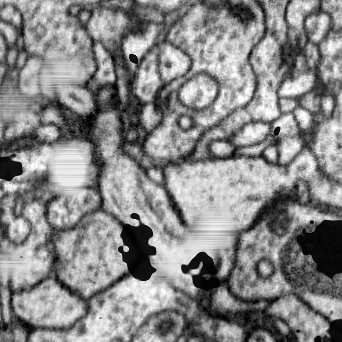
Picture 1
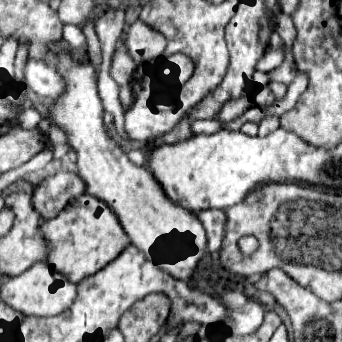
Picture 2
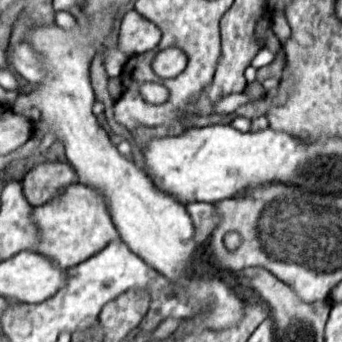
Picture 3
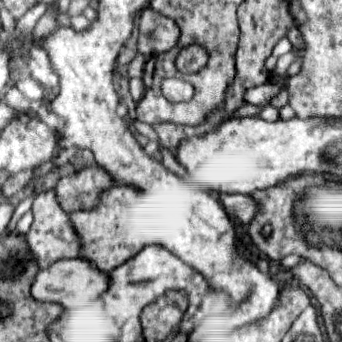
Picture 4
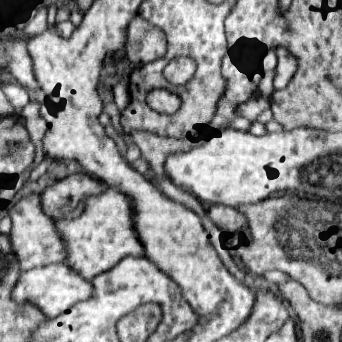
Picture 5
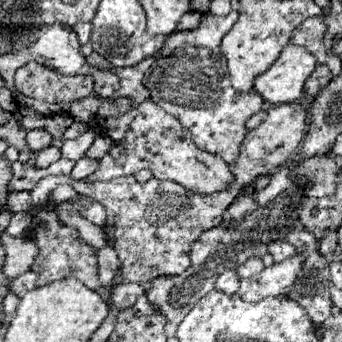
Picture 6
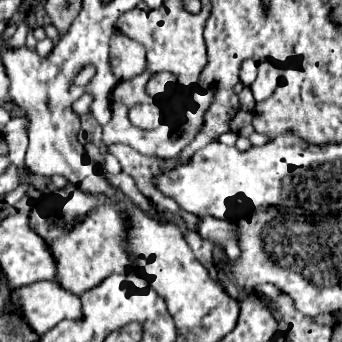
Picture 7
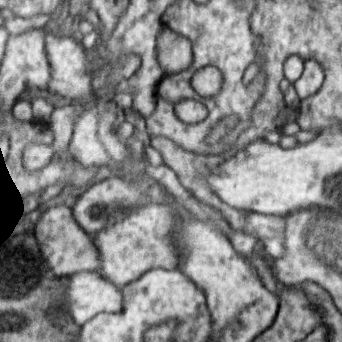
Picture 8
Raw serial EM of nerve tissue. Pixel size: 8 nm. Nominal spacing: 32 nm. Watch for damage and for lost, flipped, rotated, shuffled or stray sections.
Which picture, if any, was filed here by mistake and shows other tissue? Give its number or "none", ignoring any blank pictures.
6

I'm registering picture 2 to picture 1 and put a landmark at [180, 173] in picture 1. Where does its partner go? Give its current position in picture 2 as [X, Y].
[160, 153]

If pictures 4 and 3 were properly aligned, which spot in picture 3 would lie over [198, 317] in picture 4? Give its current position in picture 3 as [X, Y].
[156, 320]

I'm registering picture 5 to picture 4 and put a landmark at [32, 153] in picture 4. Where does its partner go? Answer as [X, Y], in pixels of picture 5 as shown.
[15, 158]

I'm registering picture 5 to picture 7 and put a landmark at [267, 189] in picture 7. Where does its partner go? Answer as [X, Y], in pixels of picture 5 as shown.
[284, 177]

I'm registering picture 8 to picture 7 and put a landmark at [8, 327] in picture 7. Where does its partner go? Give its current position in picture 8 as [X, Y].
[47, 317]

